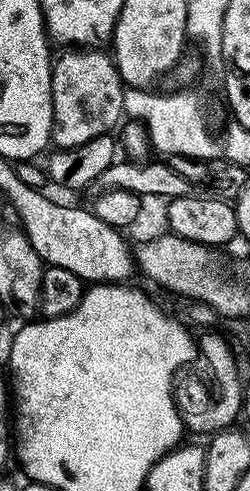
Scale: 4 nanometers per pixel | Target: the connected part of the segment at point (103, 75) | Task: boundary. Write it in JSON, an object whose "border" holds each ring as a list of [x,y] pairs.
{"border":[[[72,47],[61,57],[55,58],[52,67],[52,139],[56,149],[73,149],[95,137],[102,137],[113,132],[116,124],[121,124],[120,116],[126,113],[126,86],[120,77],[115,60],[107,52],[96,47]]]}

